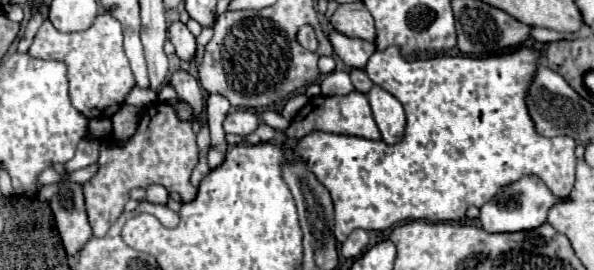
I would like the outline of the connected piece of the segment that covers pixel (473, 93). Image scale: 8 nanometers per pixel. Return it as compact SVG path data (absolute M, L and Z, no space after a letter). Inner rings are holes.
M390 46L384 52L374 52L364 70L374 84L402 102L408 118L406 136L398 144L388 146L382 140L312 132L296 144L296 154L308 162L310 170L332 194L338 224L336 240L344 242L356 228L386 230L404 220L462 220L470 206L484 206L500 188L530 174L542 178L554 194L568 196L574 186L576 142L570 136L540 136L524 102L538 60L538 52L528 48L490 58L436 56L414 62L404 60L396 46ZM398 196L414 196L414 200L398 200Z

